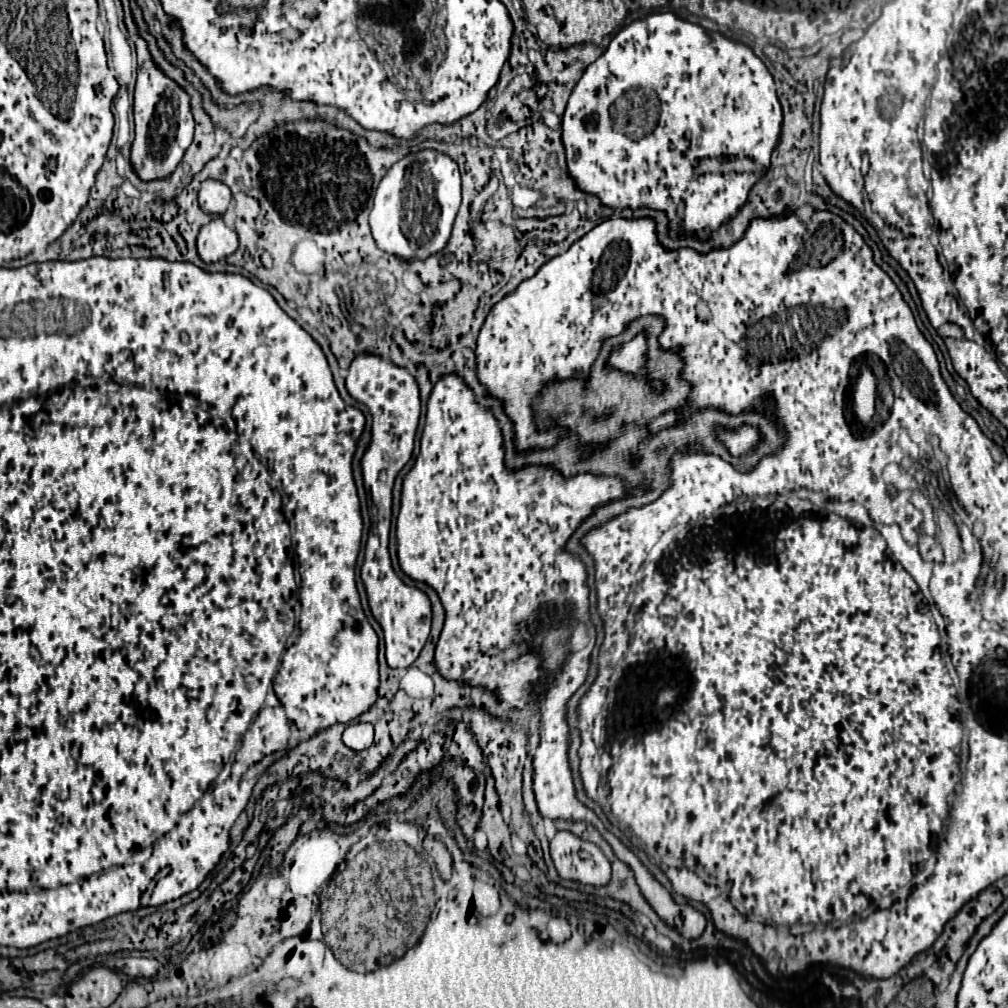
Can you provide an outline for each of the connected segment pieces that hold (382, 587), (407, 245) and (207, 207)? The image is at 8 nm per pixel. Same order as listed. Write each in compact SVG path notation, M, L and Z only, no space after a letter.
M368 536L364 564L362 564L362 580L366 586L370 610L384 630L388 666L394 666L394 668L412 666L430 634L432 610L430 610L428 596L414 586L406 586L396 576L392 562L390 562L388 540L370 540L370 536Z
M432 150L408 154L404 160L396 162L378 184L374 208L370 212L374 242L382 252L406 264L426 260L448 244L460 202L460 172L456 162Z
M212 178L202 182L202 188L198 192L198 204L206 214L224 214L230 200L232 200L232 192L226 184Z

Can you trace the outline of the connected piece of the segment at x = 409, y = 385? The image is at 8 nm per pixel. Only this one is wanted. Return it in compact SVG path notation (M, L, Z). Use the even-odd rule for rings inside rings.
M360 354L350 364L346 376L346 390L352 398L360 404L366 404L372 414L372 442L362 460L362 470L366 482L372 482L374 504L378 508L390 508L386 504L390 500L390 492L394 488L394 480L400 470L408 464L412 450L414 450L414 436L420 418L420 398L418 398L418 384L406 368L400 368L380 356Z

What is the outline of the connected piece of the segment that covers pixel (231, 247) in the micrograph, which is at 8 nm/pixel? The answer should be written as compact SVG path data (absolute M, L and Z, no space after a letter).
M222 218L206 224L198 234L198 256L206 262L218 262L238 250L238 236Z

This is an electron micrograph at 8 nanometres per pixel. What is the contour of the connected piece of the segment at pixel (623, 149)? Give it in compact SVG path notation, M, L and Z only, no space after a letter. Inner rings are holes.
M670 12L650 14L624 26L612 38L610 48L584 70L562 116L568 176L580 192L594 194L602 206L614 210L662 210L670 220L670 236L674 234L676 208L682 202L682 228L694 232L698 240L708 240L726 220L736 216L760 176L754 172L696 174L696 164L704 158L748 158L768 170L780 134L782 108L774 78L764 62L748 46L680 20Z

